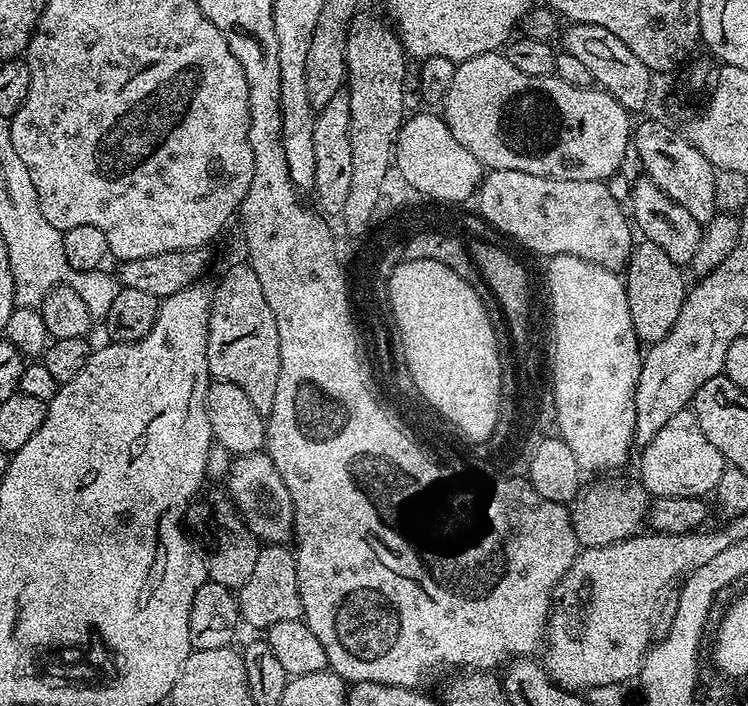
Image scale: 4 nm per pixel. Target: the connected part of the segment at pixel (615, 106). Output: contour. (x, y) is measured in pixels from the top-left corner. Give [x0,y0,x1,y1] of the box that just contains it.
[442,51,634,181]

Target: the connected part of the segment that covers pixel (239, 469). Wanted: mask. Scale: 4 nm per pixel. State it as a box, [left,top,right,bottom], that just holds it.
[226,451,296,545]

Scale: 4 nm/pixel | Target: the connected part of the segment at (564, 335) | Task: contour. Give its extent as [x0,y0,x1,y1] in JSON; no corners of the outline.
[546,254,642,473]

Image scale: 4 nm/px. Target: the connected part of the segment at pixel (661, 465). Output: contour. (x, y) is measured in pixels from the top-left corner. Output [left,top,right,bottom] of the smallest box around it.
[639,410,726,497]

